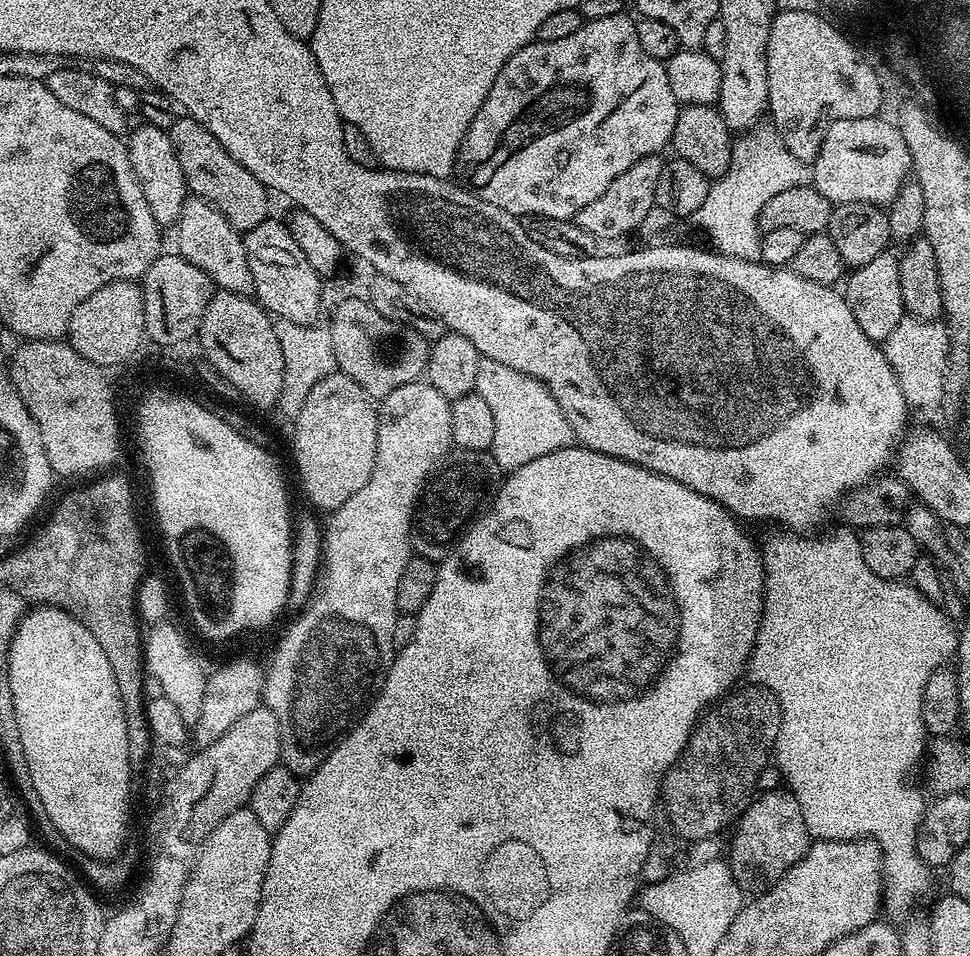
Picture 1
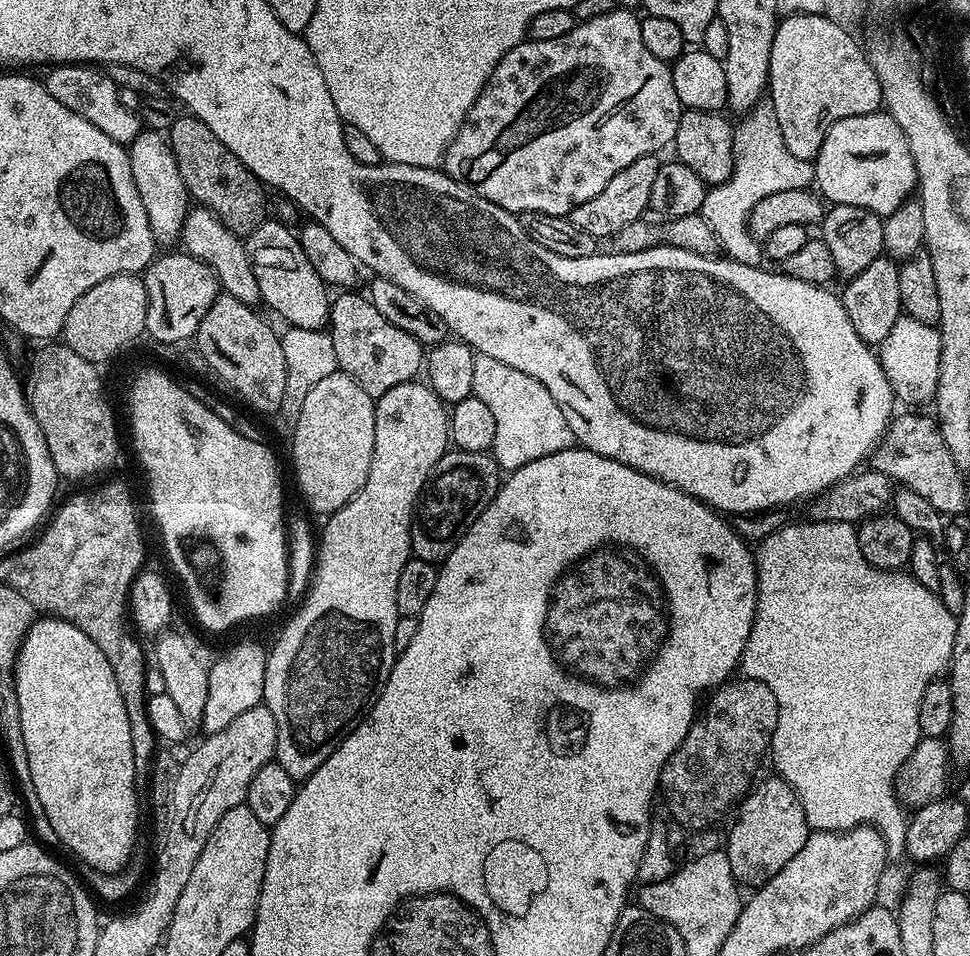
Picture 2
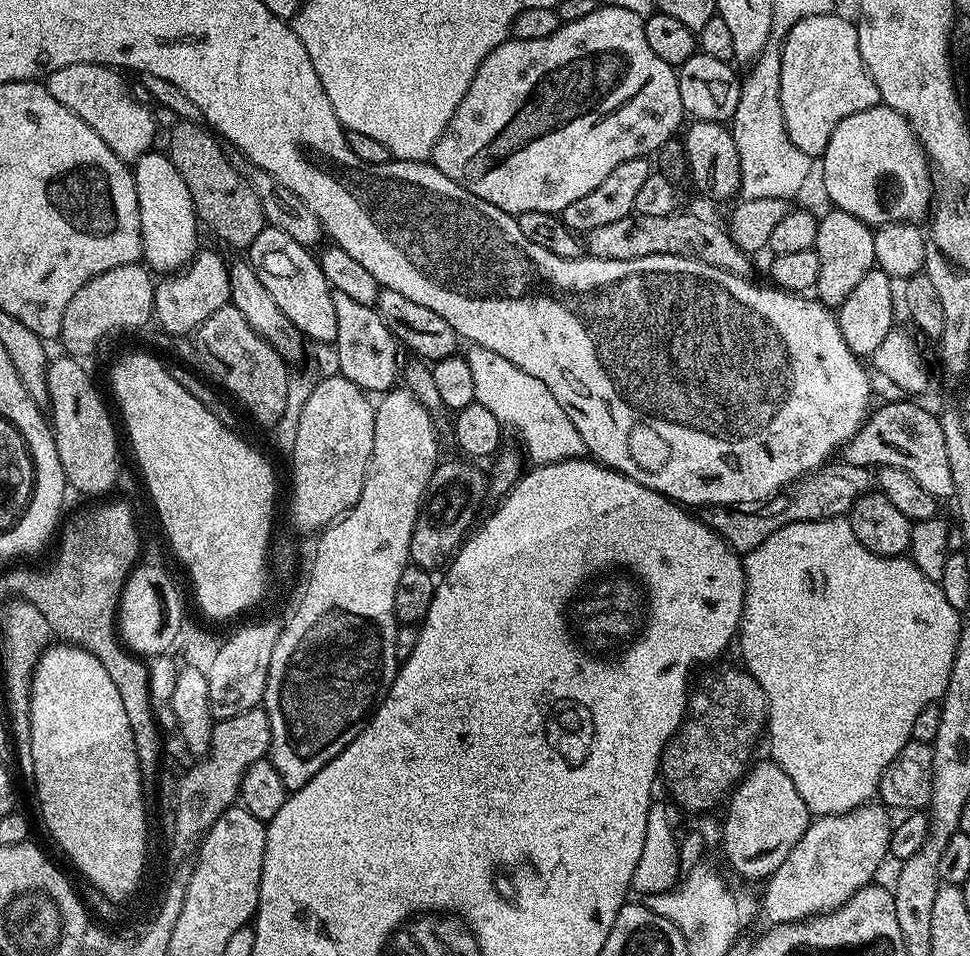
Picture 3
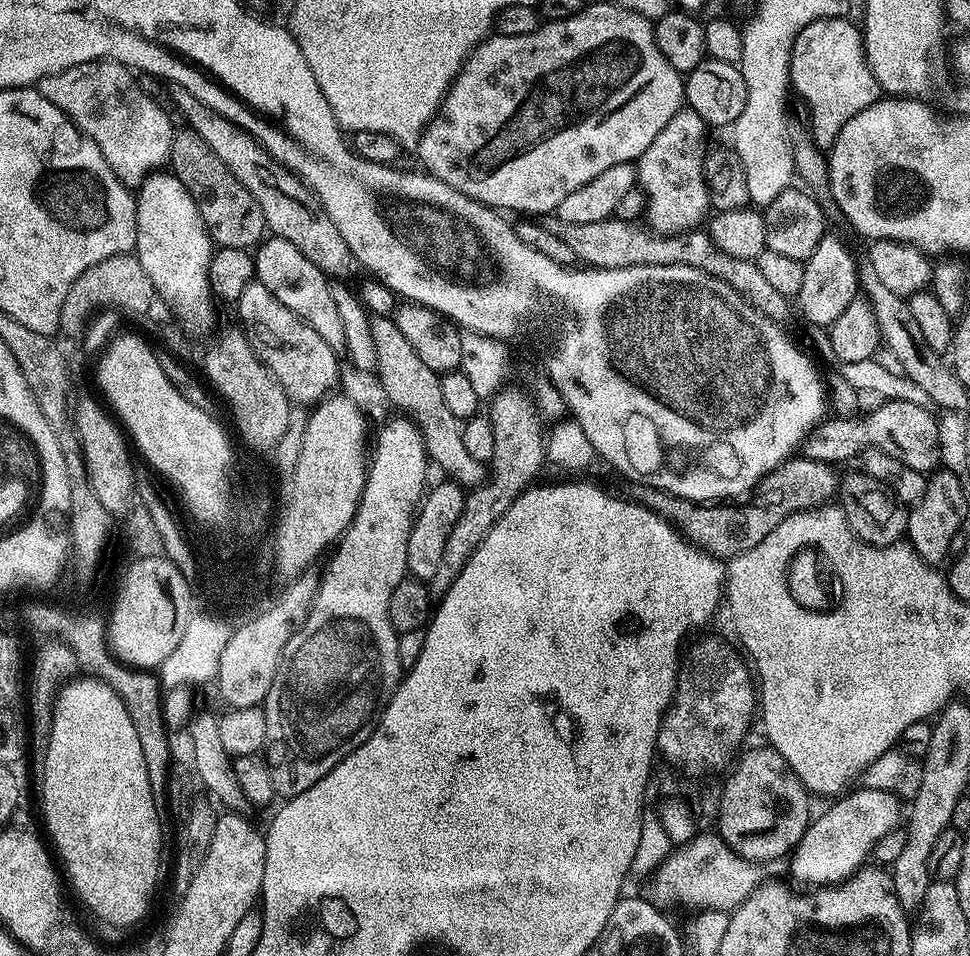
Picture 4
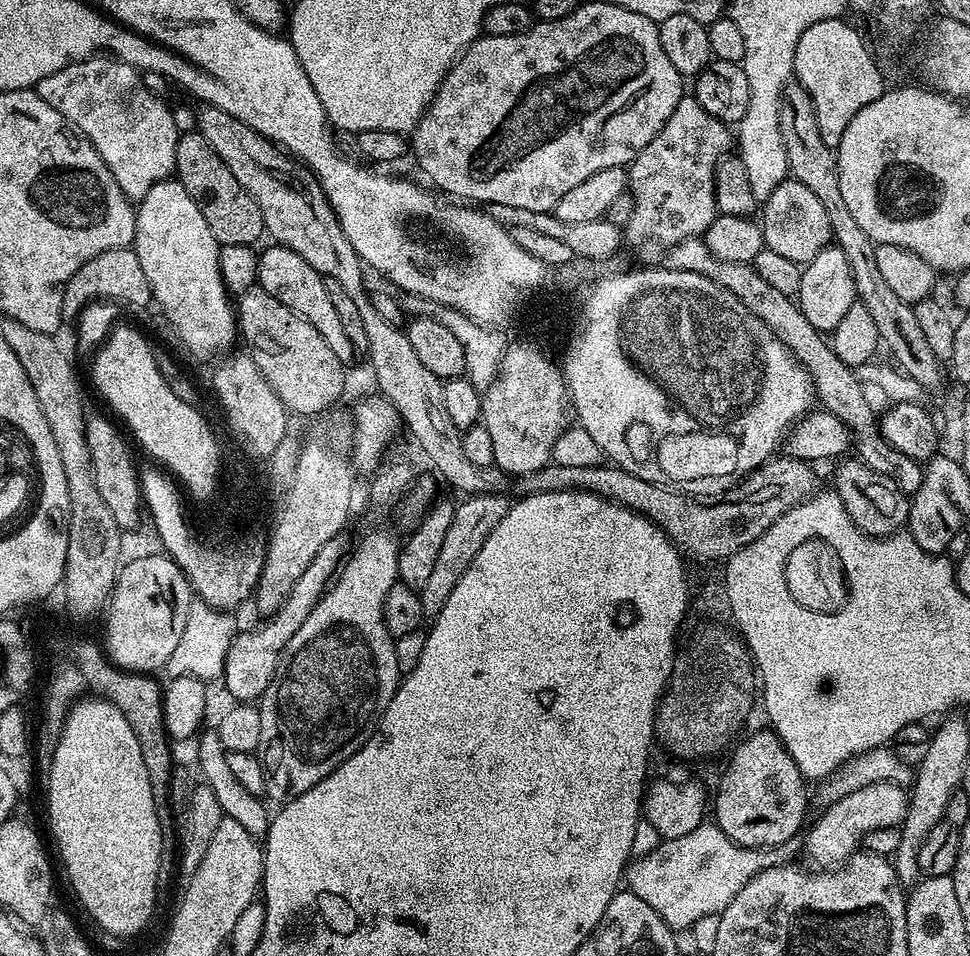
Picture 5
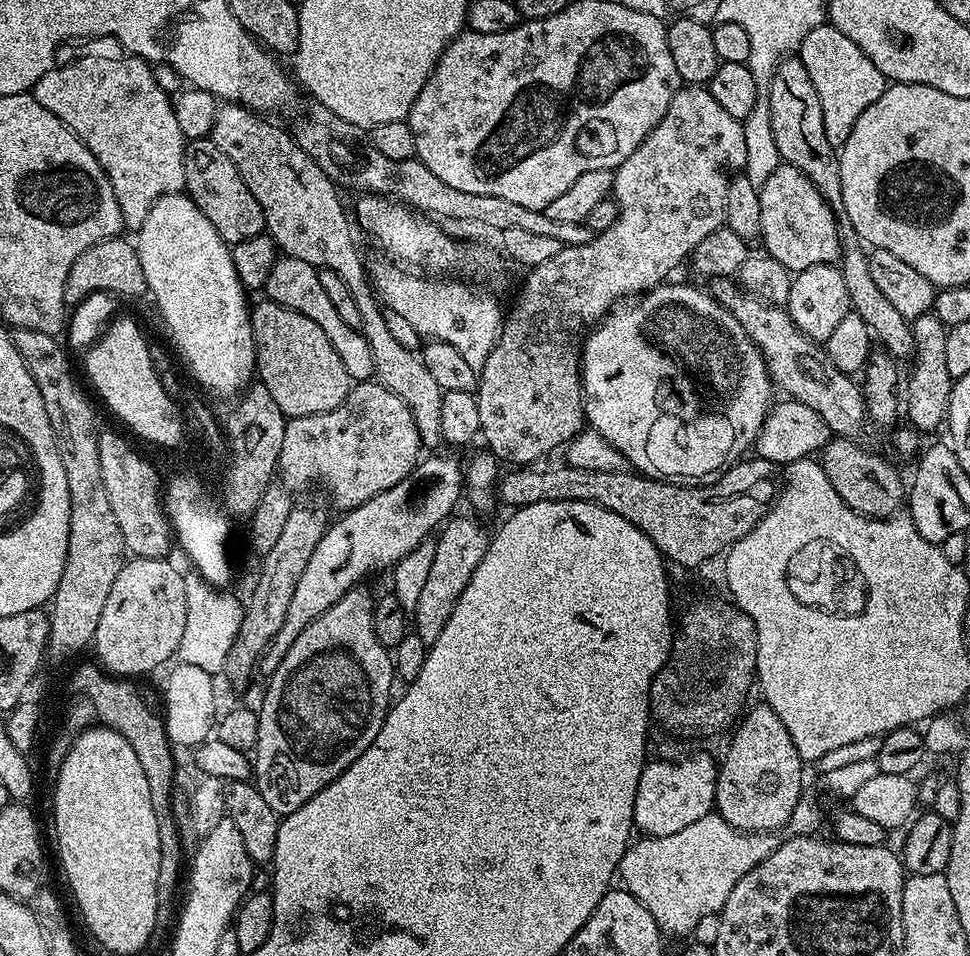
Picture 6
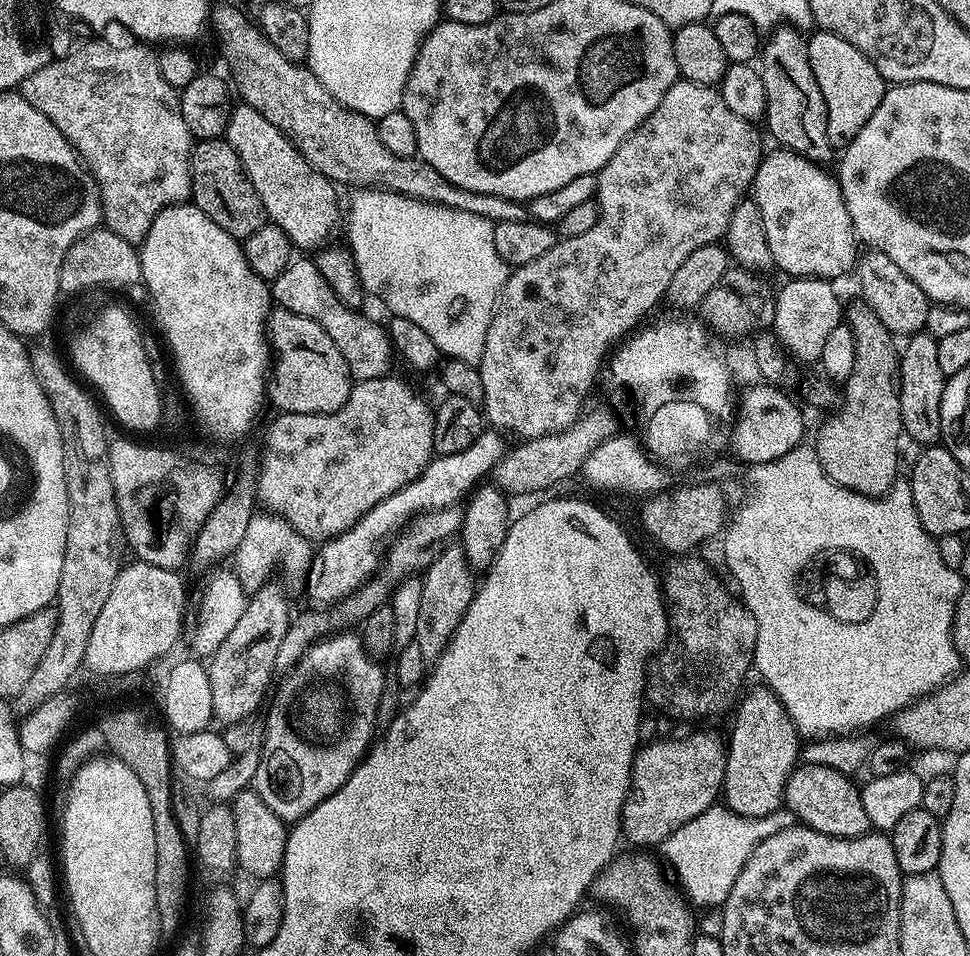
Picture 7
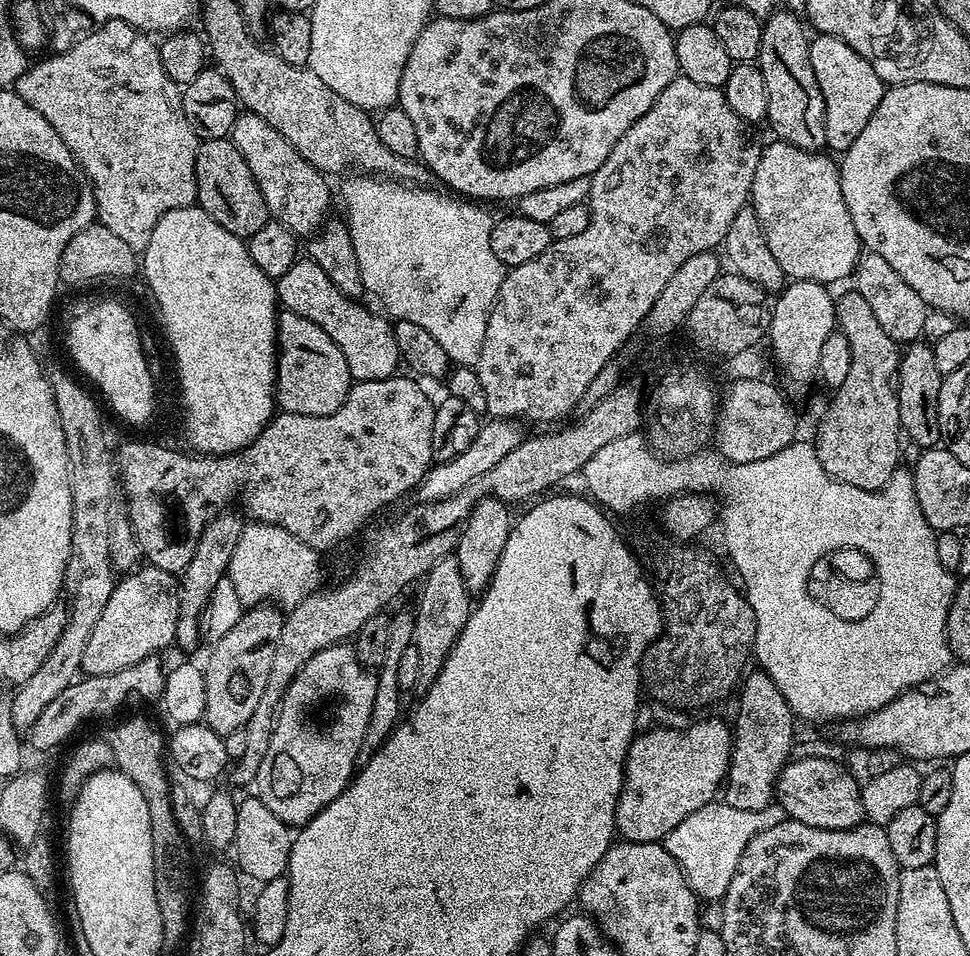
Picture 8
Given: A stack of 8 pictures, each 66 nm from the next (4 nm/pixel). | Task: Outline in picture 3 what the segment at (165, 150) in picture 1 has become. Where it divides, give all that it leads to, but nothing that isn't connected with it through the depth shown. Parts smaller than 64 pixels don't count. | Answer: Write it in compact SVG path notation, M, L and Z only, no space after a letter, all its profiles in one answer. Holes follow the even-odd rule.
M149 150L135 161L136 193L140 207L143 259L156 274L172 274L184 267L198 251L196 245L196 207L182 182L182 174L174 170L174 162L163 152Z

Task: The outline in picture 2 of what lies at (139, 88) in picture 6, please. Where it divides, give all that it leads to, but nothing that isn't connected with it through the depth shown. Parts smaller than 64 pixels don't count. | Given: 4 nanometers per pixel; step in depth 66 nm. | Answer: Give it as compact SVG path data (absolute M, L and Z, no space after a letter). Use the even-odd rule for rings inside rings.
M61 64L53 67L48 77L43 77L42 83L62 106L74 110L74 114L82 114L86 122L94 122L102 134L114 138L114 142L128 146L142 131L142 121L137 113L126 110L120 97L120 89L107 71L86 64Z

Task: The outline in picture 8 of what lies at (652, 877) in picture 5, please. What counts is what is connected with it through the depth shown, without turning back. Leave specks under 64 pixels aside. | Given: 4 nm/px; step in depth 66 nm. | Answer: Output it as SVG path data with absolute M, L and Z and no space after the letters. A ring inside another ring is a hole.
M715 800L680 822L662 843L680 864L697 897L714 902L723 899L731 878L737 872L742 850L749 844L750 838L787 818L784 808L775 802L762 810L748 811L735 809L723 800Z

